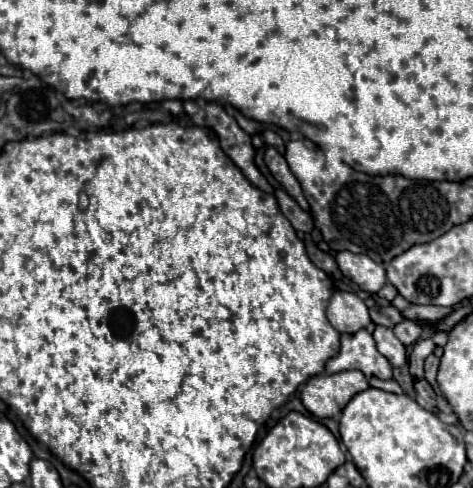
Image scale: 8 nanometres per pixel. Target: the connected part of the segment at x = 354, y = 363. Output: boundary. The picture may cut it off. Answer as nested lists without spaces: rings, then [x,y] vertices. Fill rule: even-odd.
[[[359,329],[357,333],[343,333],[339,355],[327,363],[329,375],[347,369],[359,369],[367,377],[391,379],[391,363],[377,351],[373,335],[365,329]]]

